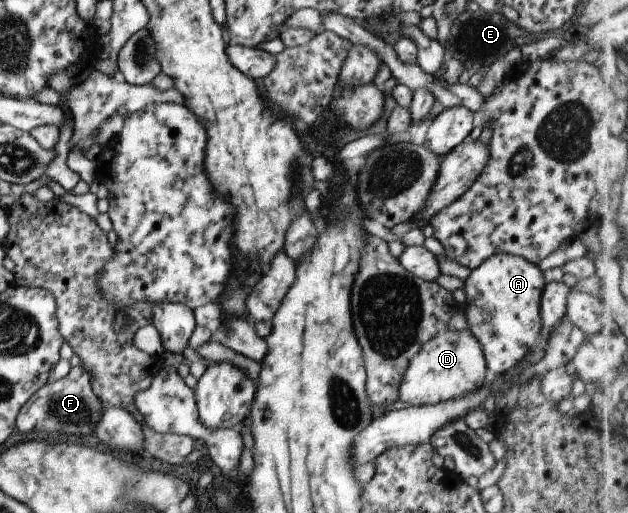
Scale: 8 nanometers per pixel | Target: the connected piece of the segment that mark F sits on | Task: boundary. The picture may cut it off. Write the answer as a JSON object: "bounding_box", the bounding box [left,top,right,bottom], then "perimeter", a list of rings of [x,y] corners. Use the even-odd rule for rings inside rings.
{"bounding_box":[16,366,103,437],"perimeter":[[[80,366],[70,369],[62,379],[47,384],[26,400],[16,414],[16,430],[22,434],[42,430],[62,431],[69,437],[92,435],[103,405],[93,394],[89,383],[90,376]]]}

